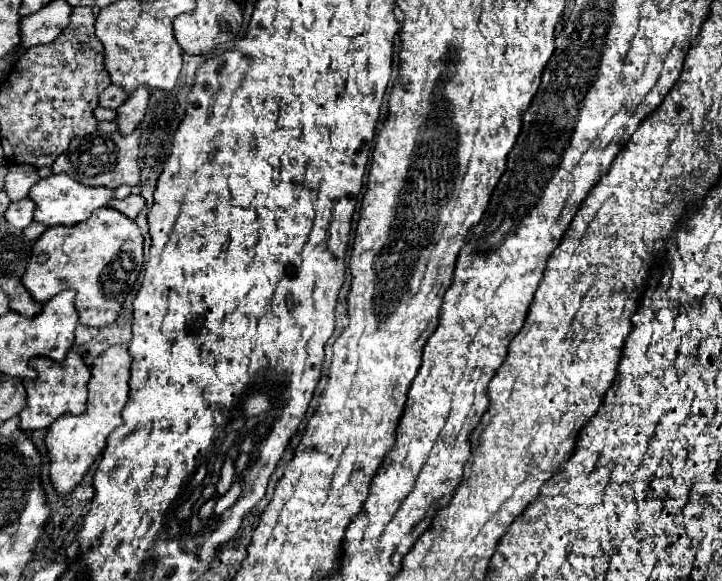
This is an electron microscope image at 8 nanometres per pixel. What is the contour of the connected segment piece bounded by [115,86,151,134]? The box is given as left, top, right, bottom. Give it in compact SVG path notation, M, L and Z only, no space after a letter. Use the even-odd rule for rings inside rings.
M141 86L125 100L125 104L121 104L115 110L117 112L115 124L117 124L117 130L121 134L129 134L141 124L141 120L145 116L145 110L147 110L147 104L149 104L149 94L151 94L149 88Z

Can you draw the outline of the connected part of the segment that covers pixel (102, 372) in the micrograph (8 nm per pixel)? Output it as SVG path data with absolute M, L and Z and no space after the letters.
M111 346L91 366L91 380L89 380L89 400L87 410L79 416L59 416L45 436L45 446L49 454L49 478L53 488L61 498L67 498L73 488L85 478L91 470L97 456L105 450L107 436L123 424L121 410L129 398L129 368L131 368L131 354L127 346Z

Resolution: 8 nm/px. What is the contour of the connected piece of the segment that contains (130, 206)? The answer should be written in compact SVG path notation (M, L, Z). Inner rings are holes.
M131 194L131 196L127 196L125 200L109 200L105 206L107 206L107 208L113 208L113 210L119 210L119 212L125 214L127 218L135 220L137 214L141 212L141 208L145 206L145 200L143 200L139 194Z

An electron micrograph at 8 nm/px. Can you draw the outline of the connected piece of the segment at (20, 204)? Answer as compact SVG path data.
M23 198L23 200L17 200L17 202L11 202L7 212L5 212L5 220L9 224L13 224L15 228L27 228L31 222L33 222L33 200L29 198Z

